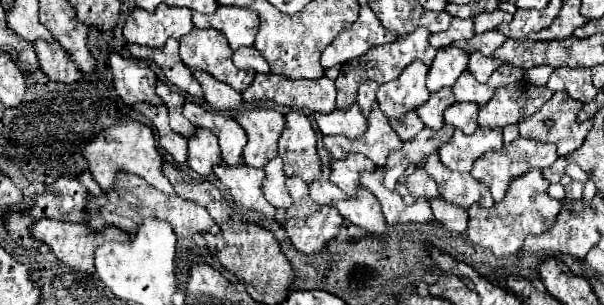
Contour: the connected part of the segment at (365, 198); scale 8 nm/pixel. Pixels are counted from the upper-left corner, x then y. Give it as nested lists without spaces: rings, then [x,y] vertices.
[[[360,186],[360,190],[356,190],[354,196],[348,196],[346,200],[338,200],[332,206],[338,208],[346,220],[364,228],[366,232],[372,232],[372,234],[386,232],[386,222],[384,222],[378,200],[374,198],[374,194],[370,194],[362,186]]]

